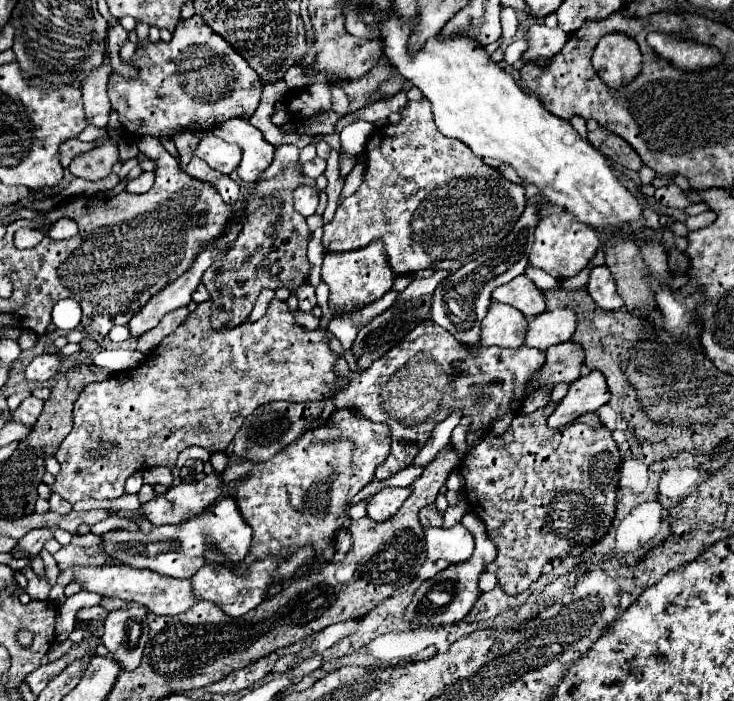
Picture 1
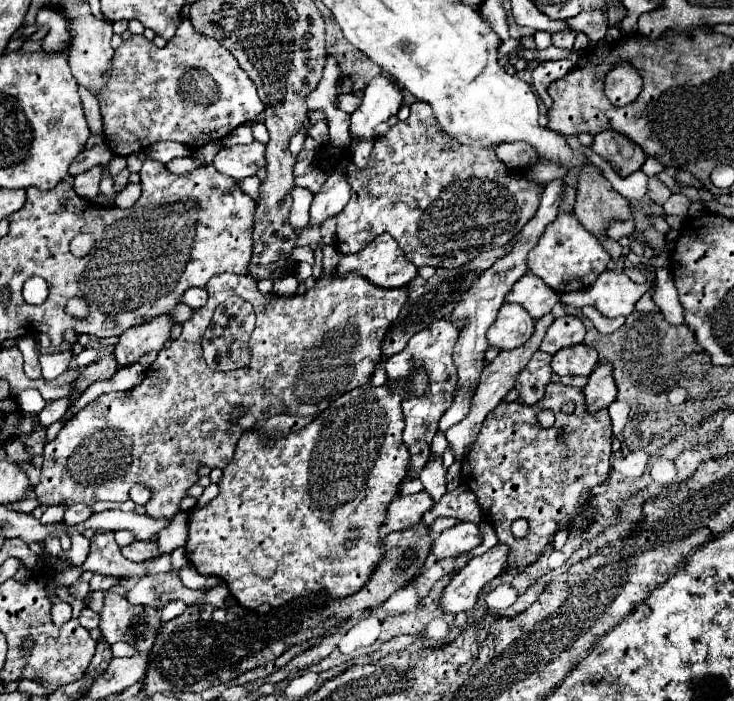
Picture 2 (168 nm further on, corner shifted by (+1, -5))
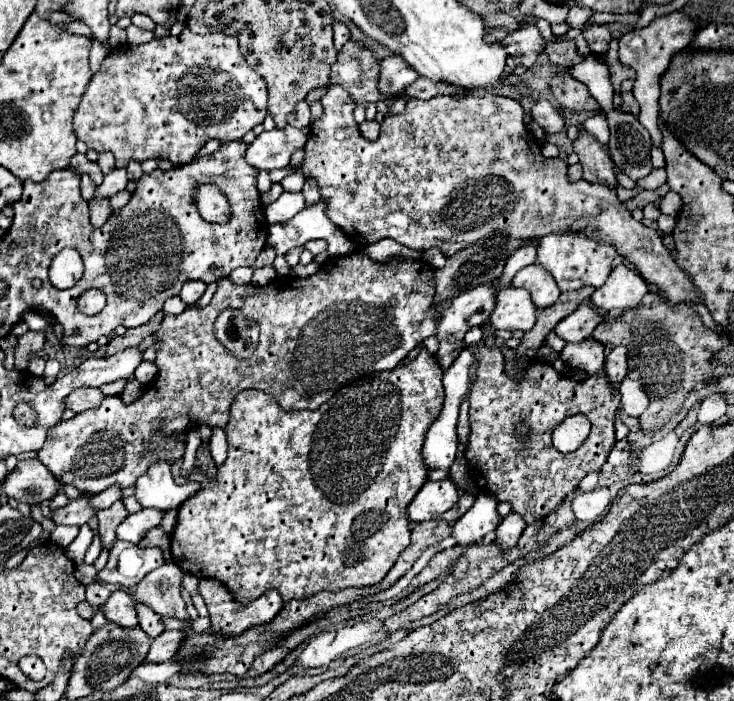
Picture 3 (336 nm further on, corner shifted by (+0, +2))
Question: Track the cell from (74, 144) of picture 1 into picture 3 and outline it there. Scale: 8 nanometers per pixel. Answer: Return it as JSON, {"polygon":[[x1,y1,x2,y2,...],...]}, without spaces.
{"polygon":[[74,154,72,156,72,160,70,160,70,168,72,170,76,170,78,174,88,174,92,180,94,180,94,184,102,184,102,172,100,172,100,168,98,168,98,164,96,162,90,162,84,154]]}

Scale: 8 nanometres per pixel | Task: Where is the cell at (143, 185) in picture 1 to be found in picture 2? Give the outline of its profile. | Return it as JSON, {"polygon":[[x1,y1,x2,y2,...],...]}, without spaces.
{"polygon":[[129,183,117,197,115,197,115,207,121,207,121,209,127,209,127,207,131,207,137,199,139,199,139,195,141,195,141,187,139,187,139,183]]}

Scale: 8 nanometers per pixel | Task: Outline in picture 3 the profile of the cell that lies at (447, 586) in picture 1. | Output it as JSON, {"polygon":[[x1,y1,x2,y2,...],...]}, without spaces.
{"polygon":[[510,512,496,528,496,540,494,544,500,548,500,550,510,550,512,546,516,546,522,530,526,528,526,522,522,516,518,516,516,512]]}

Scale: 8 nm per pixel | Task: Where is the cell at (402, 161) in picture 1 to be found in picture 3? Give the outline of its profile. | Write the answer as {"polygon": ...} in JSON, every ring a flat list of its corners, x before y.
{"polygon":[[328,86,326,96,322,98,322,106,324,106,324,114,318,122,312,124,312,134,310,140,306,144,306,156,302,162,302,172,306,178,316,178,318,180,318,188,322,198,330,200,328,206,328,218,356,244,366,244,366,242,376,242,380,238,394,238,396,242,400,242,402,246,408,246,412,250,424,252,430,248,438,248,444,256,452,256,456,254,460,248,468,248,472,244,478,244,480,240,488,240,488,236,516,236,516,238,542,238,548,232,578,232,578,230,586,230,586,232,598,232,604,242,614,244,618,254,622,254,624,258,628,258,638,272,642,274,642,278,646,282,652,282,660,288,662,296,668,298,668,302,678,304,678,302,700,302,696,288,692,286,690,278,684,276,684,272,674,264,674,260,670,258,668,250,662,244,662,238,658,236,658,232,642,222,636,222,630,212,622,206,622,202,616,198,616,192,608,190,604,184,590,184,586,180,578,180,578,182,568,182,566,178,566,170,568,164,562,158,544,158,540,152,540,142,536,142,536,138,528,132,526,124,524,124,524,108,518,100,510,100,510,98,496,98,496,96,434,96,430,100,420,100,420,98,410,98,408,106,402,114,392,114,386,116,382,122,382,130,376,142,368,142,366,138,360,136,358,132,358,124,352,118,352,110,354,110,354,100,350,98,350,94,342,88,342,86]]}

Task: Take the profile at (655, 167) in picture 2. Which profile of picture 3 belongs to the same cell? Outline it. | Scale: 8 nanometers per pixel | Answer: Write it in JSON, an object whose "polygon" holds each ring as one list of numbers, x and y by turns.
{"polygon":[[670,12,664,14,656,20,652,20,648,26,626,32,620,42,618,42,618,56,620,62,630,66,636,72,636,82,634,82,634,98,640,104,640,116,638,120,644,124,644,128,648,128,652,142,656,148,662,146,662,130,658,126,658,96,660,96,660,86,658,80,664,72,664,68,668,68,670,58,674,56,674,52,686,48,692,40,694,40,694,32,696,32,696,24,694,20,684,14,684,12]]}

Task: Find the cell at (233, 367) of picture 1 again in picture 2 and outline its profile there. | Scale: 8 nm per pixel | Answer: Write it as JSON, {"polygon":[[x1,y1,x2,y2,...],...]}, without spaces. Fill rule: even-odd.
{"polygon":[[219,273,219,275,215,275,215,277,207,283,205,289,209,291,207,305,203,305,201,309,195,309,195,311,193,311,191,319,183,323,183,333,179,335,179,339,171,341,171,347,169,347,169,349,161,349,161,351,159,351,155,363,149,367,149,373,145,375,145,379,143,379,141,385,137,385,137,387,131,389,131,391,117,391,117,393,101,395,97,401,93,401,93,403,89,403,85,409,81,409,81,411,77,413,77,417,73,417,73,419,61,429,61,433,59,433,53,441,47,443,47,447,45,447,45,451,43,451,43,459,45,459,45,461,43,461,43,467,41,467,41,481,39,481,39,485,35,487,35,495,37,495,37,499,39,499,41,503,45,503,45,505,91,503,91,505,93,505,93,503,97,503,97,501,127,501,129,489,131,489,135,483,147,483,147,487,151,487,151,491,153,491,151,511,147,511,147,513,149,513,151,517,155,517,155,519,161,519,161,517,173,519,173,517,181,511,181,509,179,509,181,499,187,495,189,487,197,483,197,479,199,479,199,473,197,473,199,467,201,467,201,465,207,465,207,467,211,467,211,469,215,469,215,467,217,467,217,469,225,469,225,465,233,459,233,449,235,449,235,443,237,443,239,433,241,433,243,429,249,429,249,427,253,427,255,423,259,423,259,421,263,421,263,419,269,419,271,415,281,415,281,413,287,413,287,415,303,415,303,417,307,417,307,415,317,415,317,413,321,413,325,407,329,407,337,397,341,397,343,393,347,393,347,391,351,391,351,389,355,389,355,387,367,385,369,379,373,377,377,365,381,363,383,339,385,339,385,335,389,333,391,323,397,319,399,311,403,309,403,305,405,305,407,299,409,299,407,287,397,287,397,289,377,287,377,285,373,285,371,281,363,279,363,275,359,275,359,273,349,273,347,277,339,277,337,273,335,273,335,275,333,275,333,273,321,275,321,277,317,279,317,283,315,283,311,289,305,291,303,297,301,297,301,295,281,297,281,295,275,295,275,293,267,293,267,295,265,295,265,293,261,293,261,291,257,289,257,281,255,281,251,275,231,275,231,273],[233,295,237,295,237,297,241,297,241,299,247,299,247,301,253,305,255,315,257,315,257,327,255,327,255,331,253,331,253,335,251,335,251,341,249,341,249,349,251,349,253,357,251,357,251,363,249,363,247,367,239,369,239,371,227,371,227,373,223,373,223,371,211,371,211,369,207,367,205,359,203,359,203,349,201,349,203,333,205,333,205,329,207,329,207,325,209,325,209,321,211,321,211,317,213,317,215,307,217,307,219,303,223,303,225,299,233,297],[233,407,243,407,243,409,245,409,245,415,239,419,239,423,235,425,235,429,233,429,233,425,231,425,231,411,233,411]]}

